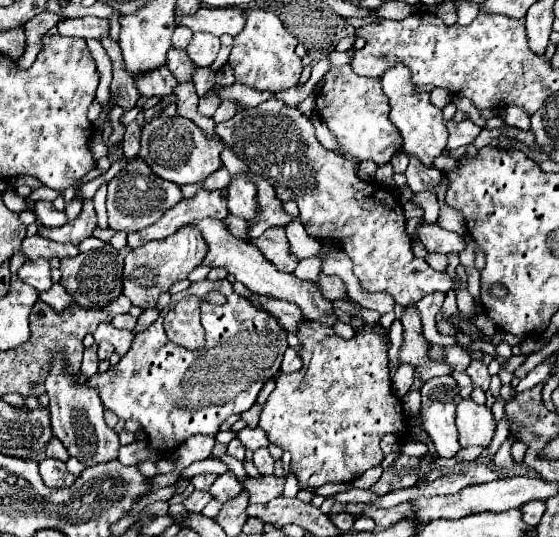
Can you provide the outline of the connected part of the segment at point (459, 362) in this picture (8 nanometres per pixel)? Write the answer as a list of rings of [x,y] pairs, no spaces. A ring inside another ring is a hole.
[[[446,346],[442,360],[448,362],[458,372],[464,372],[466,366],[472,362],[470,356],[468,356],[468,352],[464,348],[460,348],[460,346]]]

